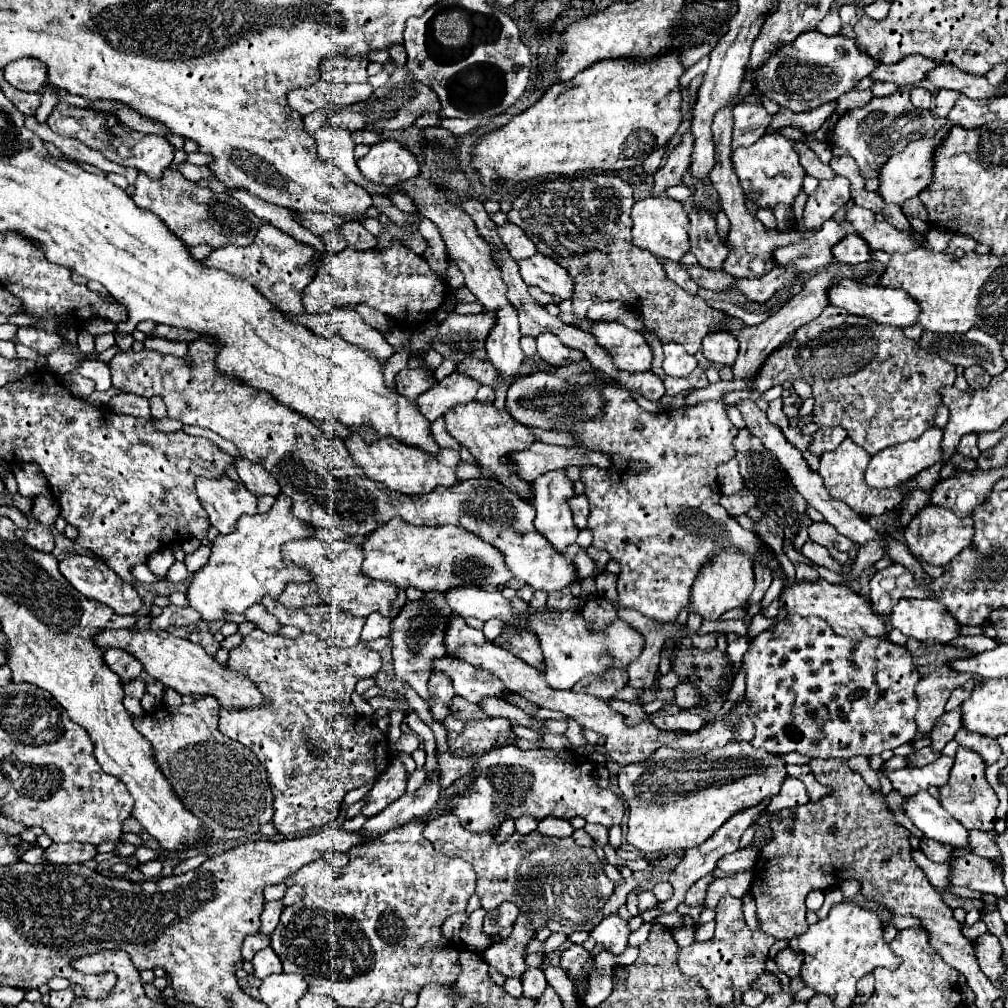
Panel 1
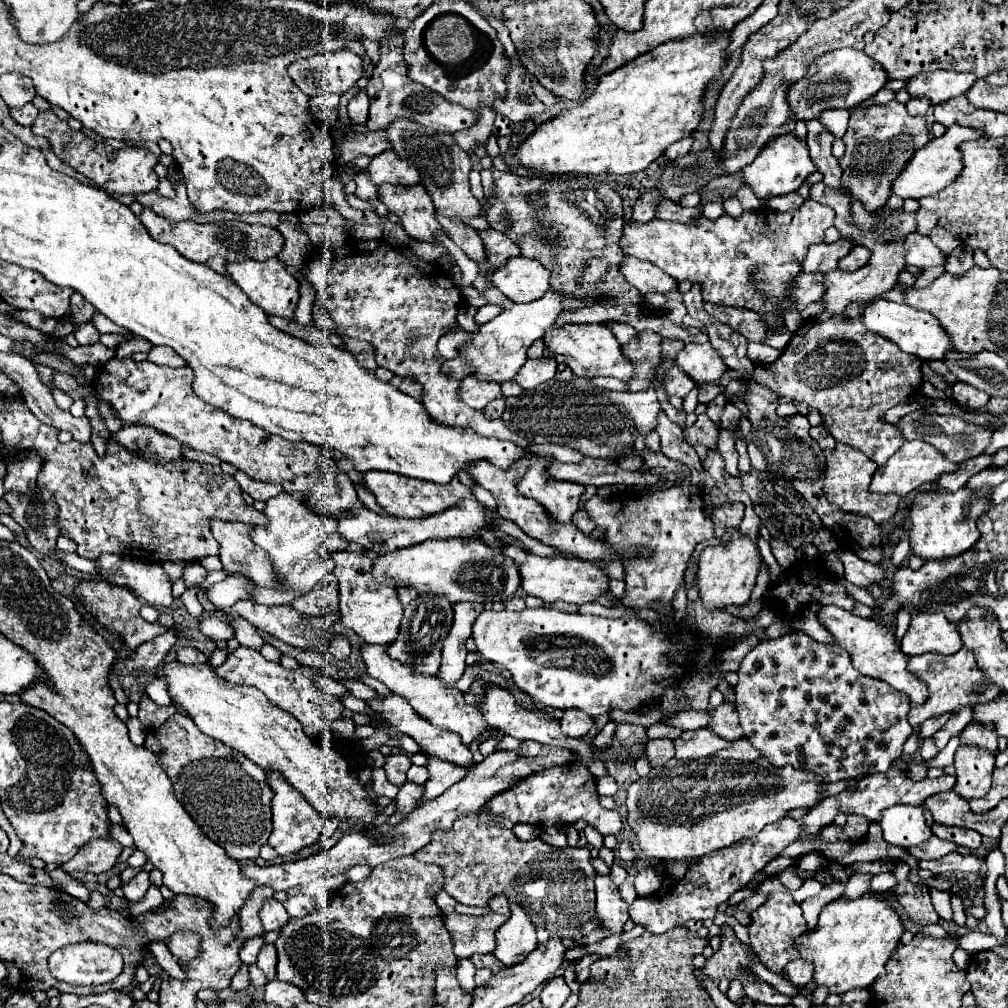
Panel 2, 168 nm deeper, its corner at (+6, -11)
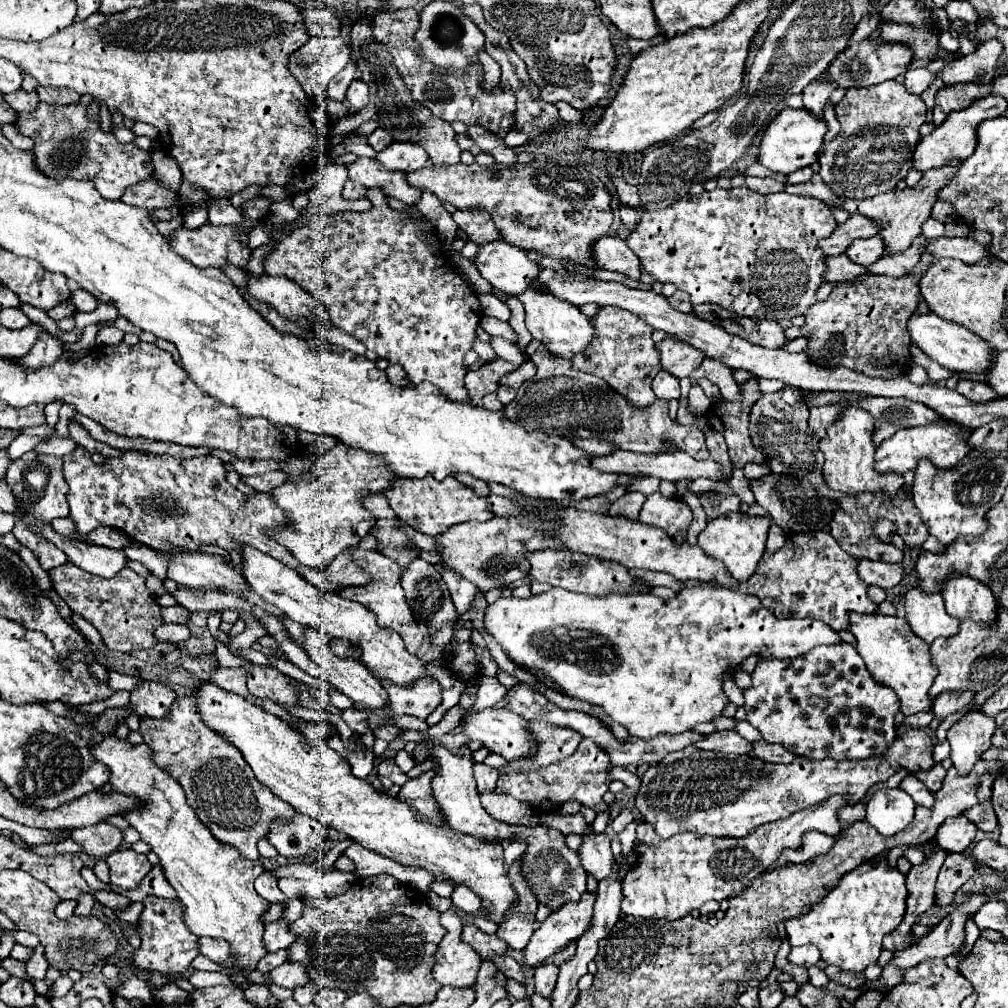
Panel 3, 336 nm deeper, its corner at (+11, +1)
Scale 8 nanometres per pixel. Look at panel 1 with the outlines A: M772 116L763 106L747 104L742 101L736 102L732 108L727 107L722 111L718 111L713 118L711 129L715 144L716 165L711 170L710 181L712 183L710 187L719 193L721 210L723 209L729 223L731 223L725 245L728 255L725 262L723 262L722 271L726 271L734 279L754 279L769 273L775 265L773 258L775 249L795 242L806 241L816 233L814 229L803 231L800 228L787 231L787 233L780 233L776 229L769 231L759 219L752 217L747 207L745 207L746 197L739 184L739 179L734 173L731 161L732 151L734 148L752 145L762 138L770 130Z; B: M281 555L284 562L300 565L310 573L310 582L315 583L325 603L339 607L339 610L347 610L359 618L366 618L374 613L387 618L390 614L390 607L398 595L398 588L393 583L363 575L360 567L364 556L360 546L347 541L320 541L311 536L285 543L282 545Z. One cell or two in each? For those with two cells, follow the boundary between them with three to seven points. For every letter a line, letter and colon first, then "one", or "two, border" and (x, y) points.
A: two, border (732, 108), (731, 146), (733, 148)
B: one

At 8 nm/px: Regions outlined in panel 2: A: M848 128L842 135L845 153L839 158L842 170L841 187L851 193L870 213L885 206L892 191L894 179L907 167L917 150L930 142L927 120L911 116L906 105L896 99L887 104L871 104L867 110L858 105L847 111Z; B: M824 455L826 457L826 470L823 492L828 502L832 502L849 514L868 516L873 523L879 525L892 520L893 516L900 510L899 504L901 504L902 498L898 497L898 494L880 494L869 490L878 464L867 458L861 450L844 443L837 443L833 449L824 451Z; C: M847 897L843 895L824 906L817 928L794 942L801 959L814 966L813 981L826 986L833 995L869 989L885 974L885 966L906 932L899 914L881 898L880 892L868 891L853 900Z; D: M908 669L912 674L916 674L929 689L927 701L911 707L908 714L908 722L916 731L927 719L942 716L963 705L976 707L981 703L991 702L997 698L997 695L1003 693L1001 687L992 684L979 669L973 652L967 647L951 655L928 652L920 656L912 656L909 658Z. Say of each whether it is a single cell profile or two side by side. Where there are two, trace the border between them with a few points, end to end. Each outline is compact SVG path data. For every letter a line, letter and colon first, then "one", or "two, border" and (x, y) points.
A: one
B: one
C: one
D: one

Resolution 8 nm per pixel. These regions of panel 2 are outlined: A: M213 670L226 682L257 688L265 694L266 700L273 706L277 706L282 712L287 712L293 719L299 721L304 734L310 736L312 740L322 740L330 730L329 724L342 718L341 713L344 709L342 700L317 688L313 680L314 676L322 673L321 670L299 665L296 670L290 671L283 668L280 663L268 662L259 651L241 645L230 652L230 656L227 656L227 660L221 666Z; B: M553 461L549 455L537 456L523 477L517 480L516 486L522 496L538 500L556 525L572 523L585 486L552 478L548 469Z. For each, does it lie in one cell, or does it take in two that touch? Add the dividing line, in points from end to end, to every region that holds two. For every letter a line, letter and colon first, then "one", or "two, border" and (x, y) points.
A: one
B: one

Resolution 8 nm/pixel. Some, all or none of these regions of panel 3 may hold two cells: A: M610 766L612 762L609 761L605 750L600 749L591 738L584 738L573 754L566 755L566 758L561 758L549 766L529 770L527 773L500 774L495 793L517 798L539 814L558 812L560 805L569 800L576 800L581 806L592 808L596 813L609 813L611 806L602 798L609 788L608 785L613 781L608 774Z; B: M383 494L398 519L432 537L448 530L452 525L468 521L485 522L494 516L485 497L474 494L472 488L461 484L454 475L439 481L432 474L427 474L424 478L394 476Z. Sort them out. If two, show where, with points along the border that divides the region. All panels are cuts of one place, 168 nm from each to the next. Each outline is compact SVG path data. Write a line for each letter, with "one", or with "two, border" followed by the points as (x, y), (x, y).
A: one
B: one

